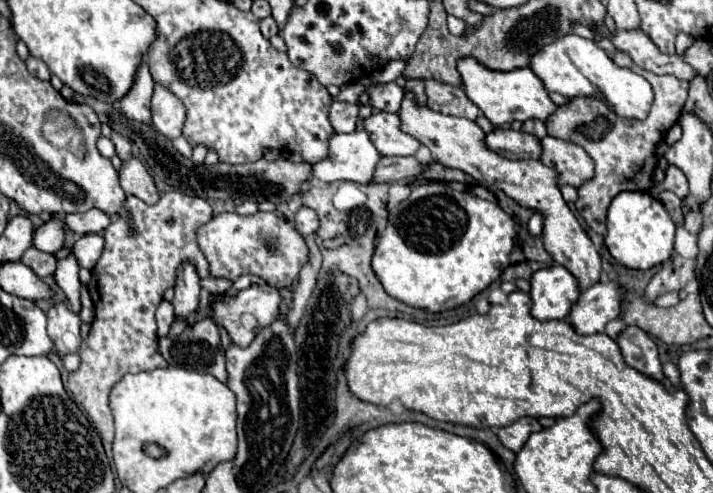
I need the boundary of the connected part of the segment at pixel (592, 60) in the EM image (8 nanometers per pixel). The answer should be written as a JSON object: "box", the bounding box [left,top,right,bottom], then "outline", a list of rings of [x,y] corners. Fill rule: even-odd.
{"box":[530,33,654,119],"outline":[[[574,33],[564,35],[564,39],[556,39],[556,43],[550,43],[548,47],[540,47],[540,51],[534,53],[530,59],[530,69],[536,73],[536,77],[544,83],[548,91],[556,91],[570,99],[576,95],[598,97],[622,117],[644,119],[654,101],[654,91],[644,77],[636,75],[630,69],[614,65],[612,59],[600,47]]]}

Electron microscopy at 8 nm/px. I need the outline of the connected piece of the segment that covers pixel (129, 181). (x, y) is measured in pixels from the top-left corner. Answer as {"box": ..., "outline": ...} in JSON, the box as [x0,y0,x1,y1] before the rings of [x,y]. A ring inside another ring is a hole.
{"box":[118,157,160,203],"outline":[[[136,157],[124,163],[118,173],[120,173],[120,185],[126,195],[134,195],[144,203],[156,203],[160,199],[160,191],[156,189],[154,179]]]}

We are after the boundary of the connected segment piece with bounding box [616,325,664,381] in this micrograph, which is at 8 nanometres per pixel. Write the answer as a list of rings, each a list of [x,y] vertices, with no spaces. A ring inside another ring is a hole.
[[[628,325],[616,337],[616,343],[618,343],[620,351],[622,351],[624,361],[630,367],[642,371],[644,375],[648,375],[648,377],[652,377],[656,381],[664,379],[662,365],[660,365],[660,359],[658,359],[656,343],[652,341],[652,337],[646,331],[642,331],[636,325]]]

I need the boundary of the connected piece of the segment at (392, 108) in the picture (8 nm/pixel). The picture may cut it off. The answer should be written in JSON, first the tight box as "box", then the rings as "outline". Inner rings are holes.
{"box":[370,81,404,113],"outline":[[[394,81],[384,83],[384,85],[376,85],[370,89],[370,105],[380,111],[398,113],[402,97],[404,97],[404,89]]]}

